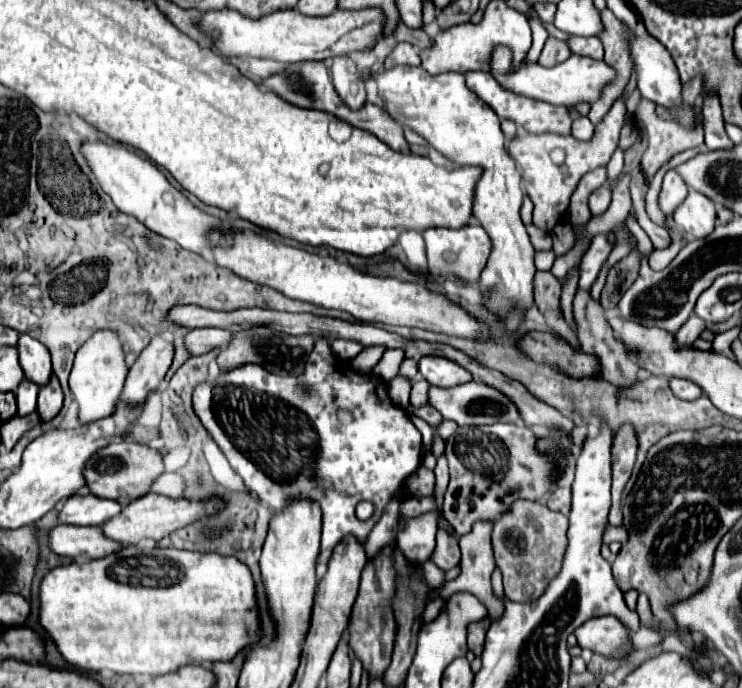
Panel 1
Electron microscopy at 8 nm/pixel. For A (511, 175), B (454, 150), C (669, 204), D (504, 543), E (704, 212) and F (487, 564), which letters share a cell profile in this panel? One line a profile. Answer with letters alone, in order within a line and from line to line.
A B
C
D
E
F

